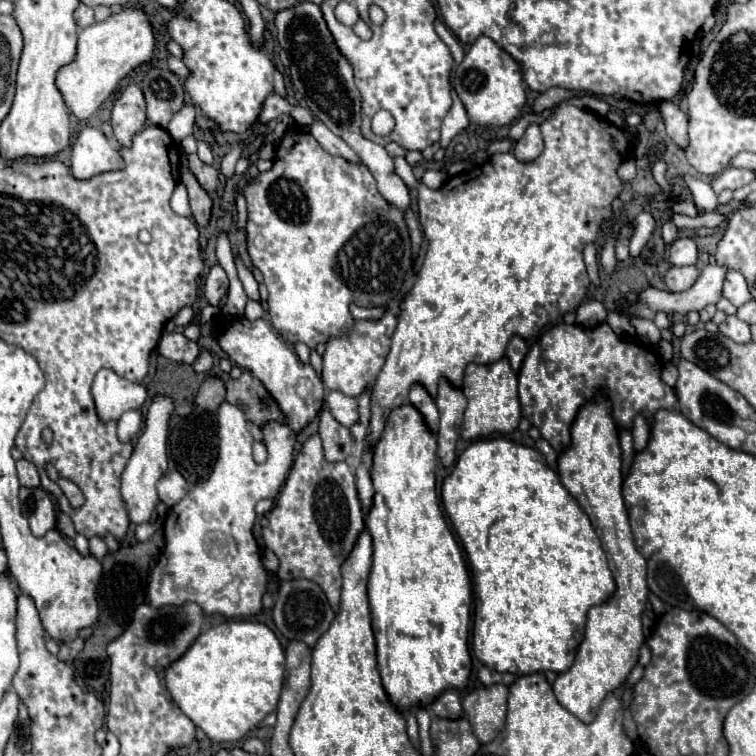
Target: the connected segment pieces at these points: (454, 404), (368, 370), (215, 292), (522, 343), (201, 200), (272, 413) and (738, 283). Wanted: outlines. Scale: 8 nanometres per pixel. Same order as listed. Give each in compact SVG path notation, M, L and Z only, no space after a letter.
M446 378L440 380L436 406L440 410L440 430L438 430L438 456L444 466L454 464L454 448L458 440L458 430L462 424L462 414L466 408L466 396L460 388L452 386Z
M400 298L390 302L388 312L378 320L378 322L370 322L370 320L356 320L354 326L346 332L340 334L336 338L330 338L326 342L326 352L322 356L324 366L322 366L322 382L328 390L338 390L346 396L360 396L360 392L366 390L366 386L374 384L384 358L388 354L390 348L390 336L396 328L396 318L398 318L398 302Z
M214 264L206 276L206 282L204 282L204 296L210 304L214 306L220 306L224 296L228 292L228 278L226 278L226 272L220 264Z
M512 336L510 342L508 342L508 348L506 348L506 358L510 360L512 370L518 370L518 368L520 368L520 364L522 364L526 352L528 352L526 340L520 338L520 336Z
M182 152L182 182L188 188L190 196L190 208L196 224L208 224L210 212L212 212L212 198L204 192L204 188L196 182L196 178L186 168L186 154Z
M248 370L242 372L242 376L238 380L226 380L226 400L230 404L234 404L244 412L244 416L262 426L268 420L278 420L282 422L282 412L278 410L274 398L268 394L268 390L264 388L264 384L254 378Z
M730 270L724 278L724 288L722 288L722 296L728 298L734 306L742 306L746 304L752 296L748 292L748 286L746 286L746 280L740 272L734 272Z

